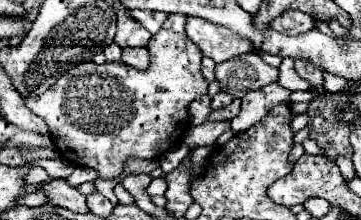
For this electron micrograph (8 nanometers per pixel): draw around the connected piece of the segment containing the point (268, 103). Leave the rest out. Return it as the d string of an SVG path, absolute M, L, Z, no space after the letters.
M278 82L266 84L258 90L252 90L241 98L241 110L238 116L232 120L232 132L244 132L258 120L262 120L276 104L288 104L290 102L290 90L282 88Z

